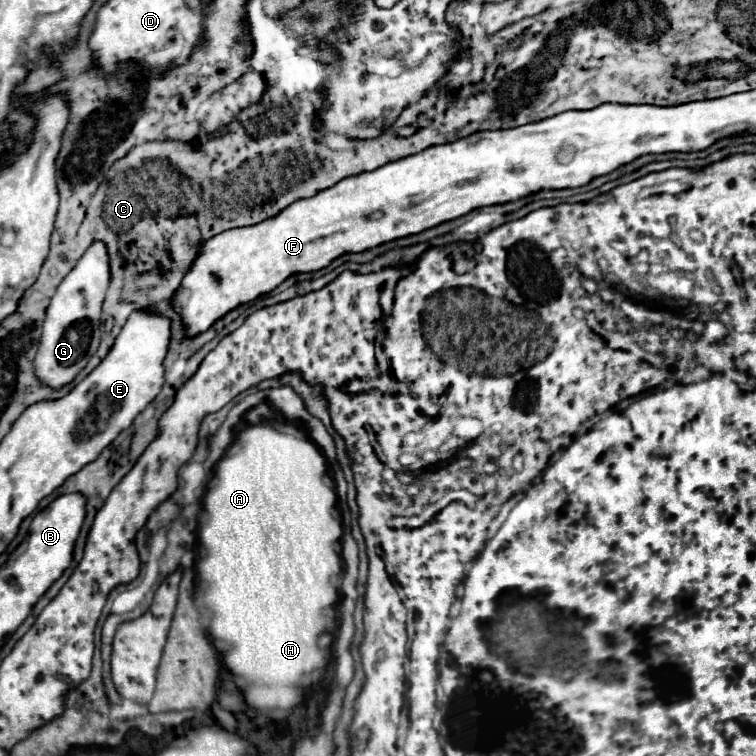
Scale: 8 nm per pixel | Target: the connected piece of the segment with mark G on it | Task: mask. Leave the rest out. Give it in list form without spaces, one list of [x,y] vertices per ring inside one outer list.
[[[94,240],[74,270],[60,282],[44,320],[44,334],[40,338],[40,350],[36,354],[36,374],[52,388],[60,388],[74,380],[74,376],[86,366],[90,356],[100,346],[100,316],[102,302],[110,282],[110,258],[108,246],[102,240]]]

